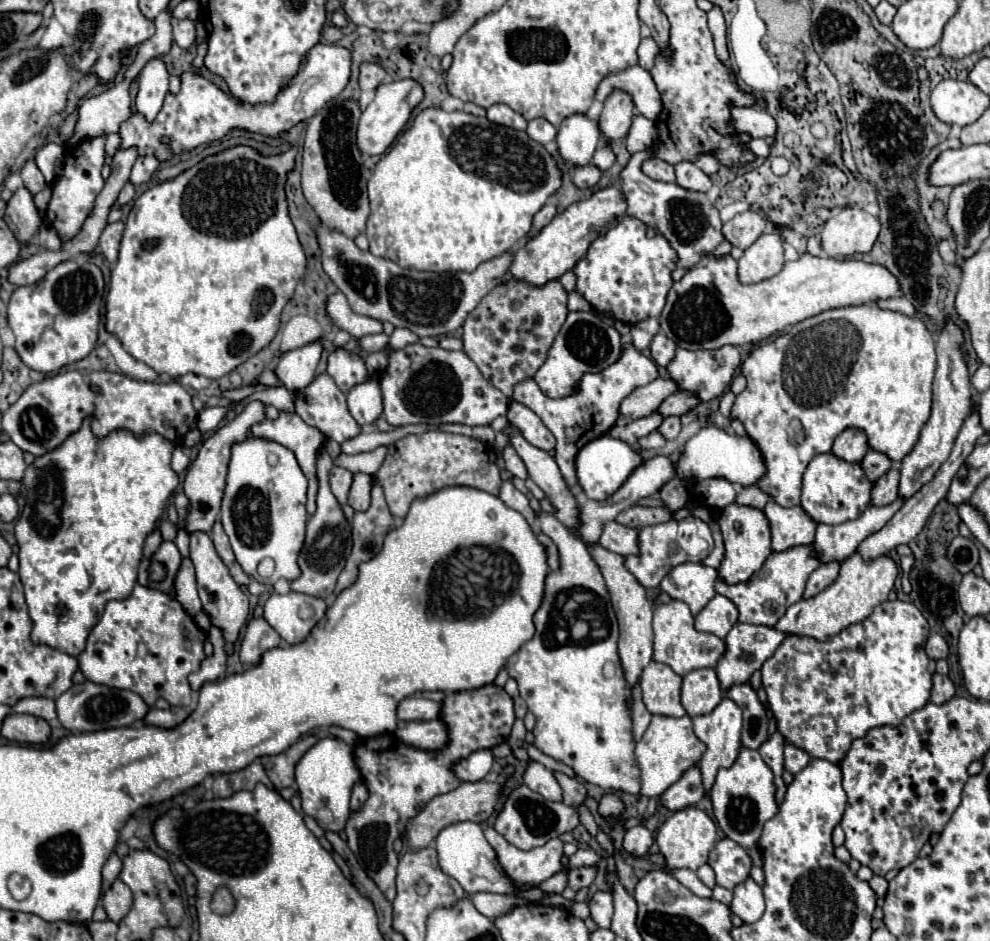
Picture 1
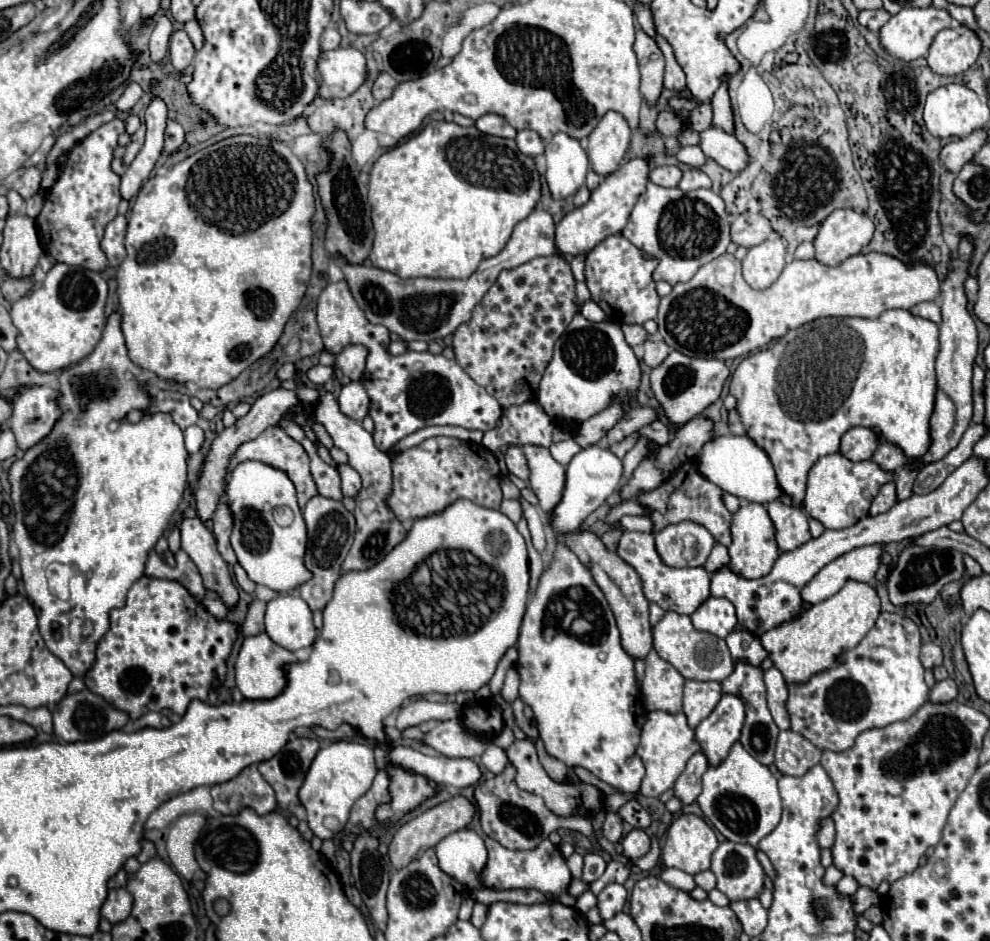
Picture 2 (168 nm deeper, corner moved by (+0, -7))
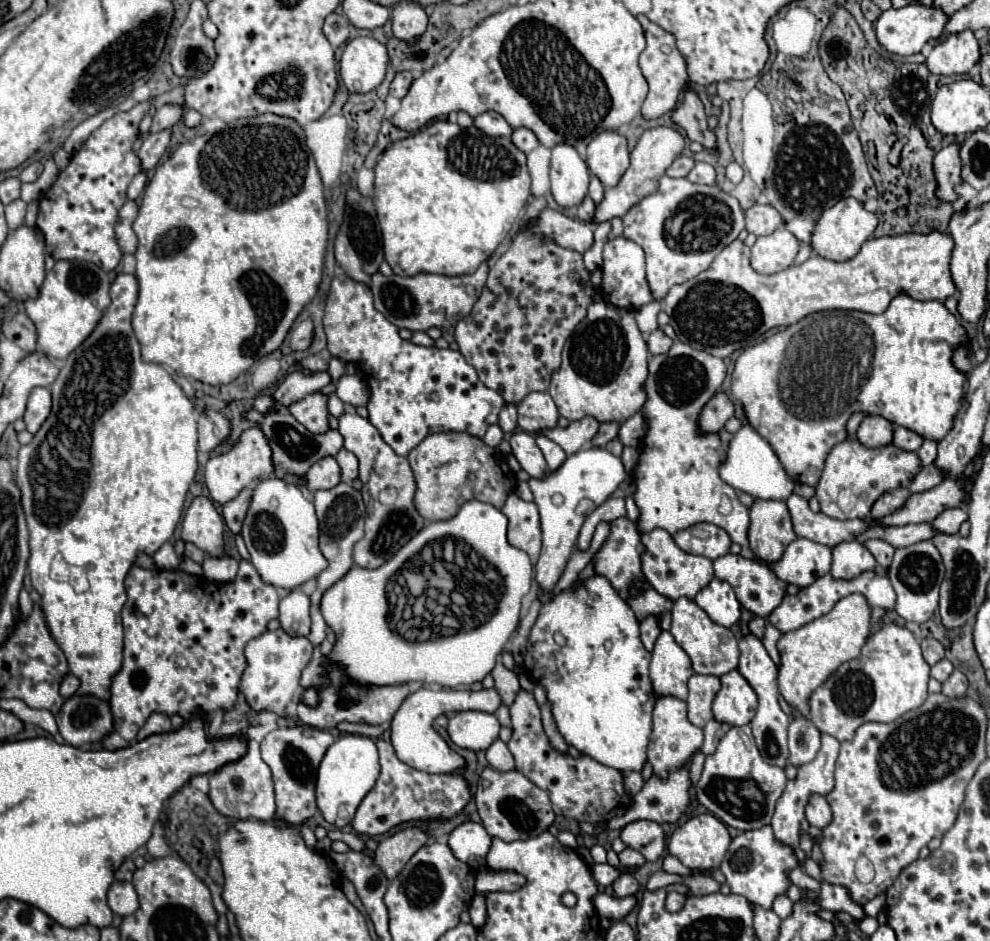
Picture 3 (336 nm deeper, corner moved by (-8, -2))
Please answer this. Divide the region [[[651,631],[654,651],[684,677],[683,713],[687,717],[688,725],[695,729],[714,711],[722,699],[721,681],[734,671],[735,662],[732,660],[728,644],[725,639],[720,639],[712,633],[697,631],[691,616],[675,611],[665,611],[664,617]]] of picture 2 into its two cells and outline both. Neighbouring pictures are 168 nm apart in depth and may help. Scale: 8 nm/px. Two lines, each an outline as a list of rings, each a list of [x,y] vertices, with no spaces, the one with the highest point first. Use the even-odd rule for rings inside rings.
[[[665,611],[664,617],[651,628],[654,651],[670,663],[684,680],[694,681],[724,681],[732,671],[735,662],[732,660],[728,644],[712,633],[697,631],[692,624],[691,616]]]
[[[685,680],[683,687],[683,713],[688,725],[695,729],[706,719],[722,699],[721,683],[718,681]]]

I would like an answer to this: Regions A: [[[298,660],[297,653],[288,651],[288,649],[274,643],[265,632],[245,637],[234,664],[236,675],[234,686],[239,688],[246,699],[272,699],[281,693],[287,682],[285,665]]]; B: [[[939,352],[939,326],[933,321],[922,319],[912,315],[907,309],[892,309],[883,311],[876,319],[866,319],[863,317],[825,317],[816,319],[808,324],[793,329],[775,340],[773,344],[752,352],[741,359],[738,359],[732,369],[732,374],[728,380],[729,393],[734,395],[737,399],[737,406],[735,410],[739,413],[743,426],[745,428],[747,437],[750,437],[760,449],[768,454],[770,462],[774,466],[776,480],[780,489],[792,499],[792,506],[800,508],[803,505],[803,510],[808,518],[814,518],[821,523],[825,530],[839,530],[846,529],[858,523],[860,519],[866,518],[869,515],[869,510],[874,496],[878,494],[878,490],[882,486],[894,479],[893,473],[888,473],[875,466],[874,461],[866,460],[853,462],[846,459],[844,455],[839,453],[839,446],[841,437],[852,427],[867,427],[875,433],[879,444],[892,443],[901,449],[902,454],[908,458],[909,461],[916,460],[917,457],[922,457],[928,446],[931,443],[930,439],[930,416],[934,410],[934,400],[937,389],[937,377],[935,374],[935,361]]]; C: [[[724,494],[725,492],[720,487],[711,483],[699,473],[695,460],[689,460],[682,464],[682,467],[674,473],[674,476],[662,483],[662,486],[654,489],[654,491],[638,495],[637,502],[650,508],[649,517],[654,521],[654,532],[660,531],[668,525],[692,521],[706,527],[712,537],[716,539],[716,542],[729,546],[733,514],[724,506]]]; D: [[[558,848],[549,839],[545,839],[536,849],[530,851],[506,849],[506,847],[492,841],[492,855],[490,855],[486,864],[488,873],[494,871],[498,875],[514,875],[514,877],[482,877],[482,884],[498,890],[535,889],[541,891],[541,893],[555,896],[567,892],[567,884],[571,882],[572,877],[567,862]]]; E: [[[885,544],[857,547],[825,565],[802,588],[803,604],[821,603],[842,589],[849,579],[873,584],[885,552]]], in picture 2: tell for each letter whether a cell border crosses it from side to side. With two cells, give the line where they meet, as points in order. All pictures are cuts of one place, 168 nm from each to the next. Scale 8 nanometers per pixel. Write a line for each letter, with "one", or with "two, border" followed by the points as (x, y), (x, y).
A: one
B: two, border (838, 453), (831, 452), (825, 454), (811, 466), (806, 475), (803, 504)
C: one
D: one
E: one

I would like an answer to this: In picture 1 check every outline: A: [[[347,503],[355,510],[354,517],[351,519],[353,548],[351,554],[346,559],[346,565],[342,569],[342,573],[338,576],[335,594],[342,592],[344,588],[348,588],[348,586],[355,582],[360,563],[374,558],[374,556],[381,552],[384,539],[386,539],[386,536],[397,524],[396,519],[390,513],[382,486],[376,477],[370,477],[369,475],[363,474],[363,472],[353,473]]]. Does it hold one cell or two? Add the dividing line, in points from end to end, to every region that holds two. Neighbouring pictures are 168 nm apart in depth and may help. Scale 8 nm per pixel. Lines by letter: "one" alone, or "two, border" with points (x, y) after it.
A: two, border (372, 477), (369, 506), (363, 511), (355, 511)

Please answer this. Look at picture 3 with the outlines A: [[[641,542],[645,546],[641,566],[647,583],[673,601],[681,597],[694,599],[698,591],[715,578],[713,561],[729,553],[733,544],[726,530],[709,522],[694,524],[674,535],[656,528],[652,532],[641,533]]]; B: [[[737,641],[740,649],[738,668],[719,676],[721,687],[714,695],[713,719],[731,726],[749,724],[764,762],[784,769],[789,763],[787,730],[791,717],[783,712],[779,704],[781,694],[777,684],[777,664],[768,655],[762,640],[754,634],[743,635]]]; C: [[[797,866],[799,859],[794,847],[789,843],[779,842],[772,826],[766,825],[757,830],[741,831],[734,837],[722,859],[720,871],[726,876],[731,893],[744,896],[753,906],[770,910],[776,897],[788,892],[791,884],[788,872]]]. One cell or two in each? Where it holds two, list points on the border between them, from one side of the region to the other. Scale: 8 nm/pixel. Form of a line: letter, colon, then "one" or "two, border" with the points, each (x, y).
A: two, border (673, 535), (673, 540), (680, 547), (690, 553), (705, 555), (712, 561)
B: two, border (737, 668), (737, 671), (747, 681), (757, 696), (757, 706), (749, 723)
C: one

